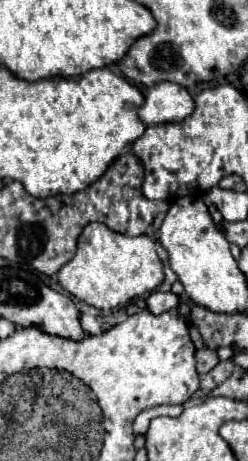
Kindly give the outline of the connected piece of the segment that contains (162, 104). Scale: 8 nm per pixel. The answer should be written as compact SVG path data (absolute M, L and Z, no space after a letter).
M161 82L147 90L145 104L139 108L139 118L147 124L167 124L167 122L183 122L195 110L195 100L191 94L175 84Z

